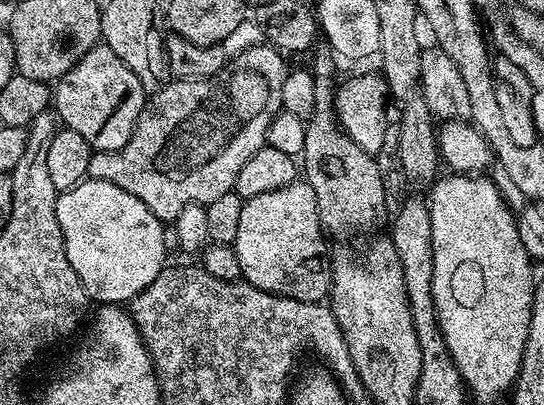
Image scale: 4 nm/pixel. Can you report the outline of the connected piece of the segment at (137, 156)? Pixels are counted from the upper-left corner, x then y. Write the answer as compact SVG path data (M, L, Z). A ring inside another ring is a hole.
M260 46L249 47L246 51L239 52L234 59L232 56L218 75L202 79L173 79L166 83L165 88L161 91L152 92L151 98L139 113L137 124L131 133L131 141L127 141L127 145L123 145L123 149L118 151L94 151L89 162L88 178L111 181L111 185L119 185L119 189L127 189L127 193L131 193L131 197L139 197L139 201L143 201L143 205L147 205L147 209L151 209L151 213L155 213L155 217L162 221L173 221L178 213L191 203L208 205L219 201L219 197L230 194L235 185L235 177L239 177L239 169L243 169L243 165L247 165L247 161L251 161L251 157L255 157L255 153L259 153L259 149L266 146L271 121L275 121L275 117L282 112L281 90L287 74L286 56L275 47Z

